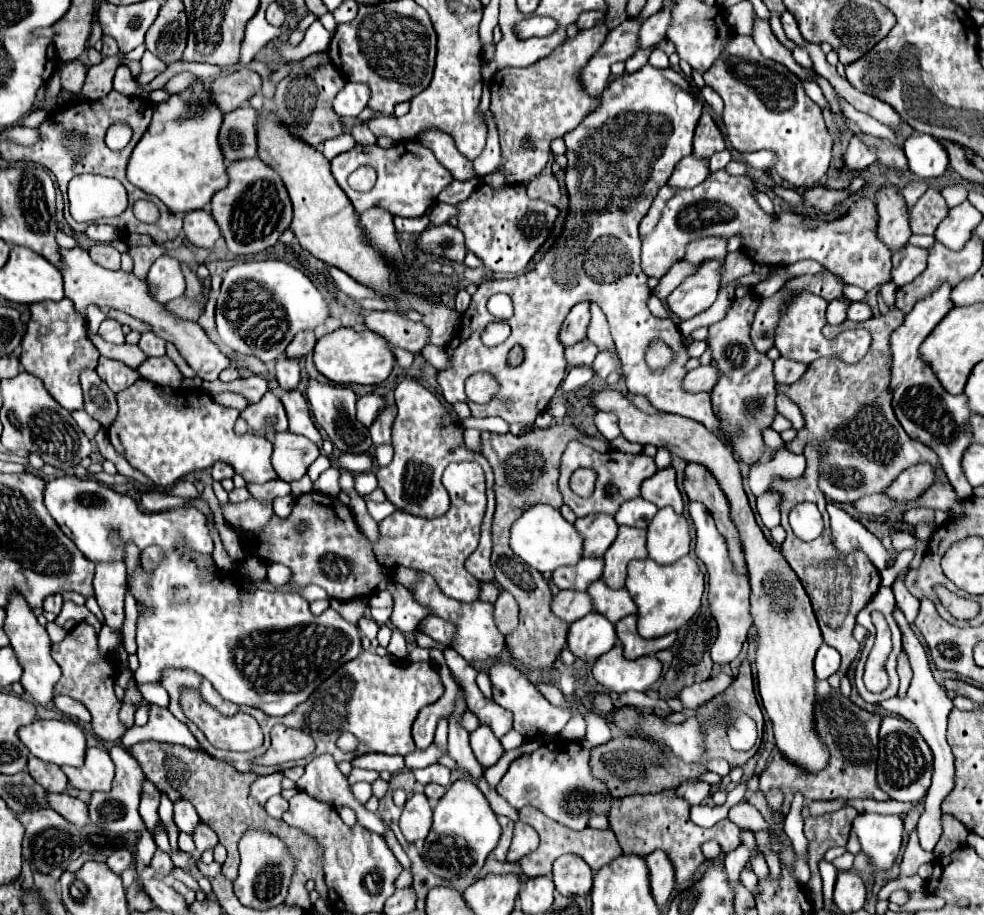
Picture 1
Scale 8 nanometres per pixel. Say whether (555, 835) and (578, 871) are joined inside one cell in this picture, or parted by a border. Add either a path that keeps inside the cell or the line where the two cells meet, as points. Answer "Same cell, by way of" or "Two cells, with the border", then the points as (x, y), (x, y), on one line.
Two cells, with the border (551, 877), (554, 862), (560, 856), (569, 853), (575, 854), (584, 860), (594, 872)

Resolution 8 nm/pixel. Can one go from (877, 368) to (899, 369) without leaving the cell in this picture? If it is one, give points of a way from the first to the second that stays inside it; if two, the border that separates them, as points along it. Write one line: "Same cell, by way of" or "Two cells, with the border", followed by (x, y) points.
Two cells, with the border (905, 315), (904, 322), (892, 332), (890, 338), (889, 387), (892, 393), (891, 405), (898, 422), (906, 431), (906, 434), (925, 445)

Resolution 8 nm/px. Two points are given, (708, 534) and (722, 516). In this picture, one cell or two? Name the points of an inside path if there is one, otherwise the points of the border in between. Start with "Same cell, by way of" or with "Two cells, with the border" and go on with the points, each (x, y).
Two cells, with the border (690, 501), (701, 502), (709, 510), (709, 513), (712, 513), (720, 534), (724, 536), (725, 543), (728, 543), (728, 550), (734, 565)

